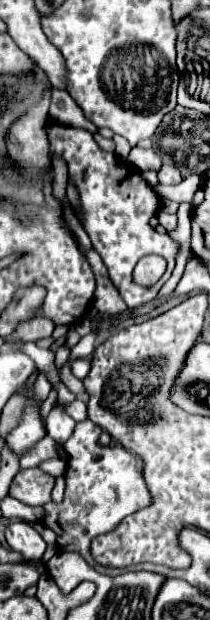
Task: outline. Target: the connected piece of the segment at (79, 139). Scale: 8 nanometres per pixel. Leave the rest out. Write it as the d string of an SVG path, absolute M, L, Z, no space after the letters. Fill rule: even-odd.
M47 124L47 134L51 142L51 152L61 154L69 164L69 180L77 184L81 206L83 206L83 228L87 230L93 248L101 254L113 284L119 288L125 304L129 308L145 304L157 296L161 286L169 280L175 260L179 254L179 244L165 234L157 234L149 226L149 218L159 210L159 198L143 180L141 172L129 164L121 162L115 154L105 152L97 146L93 136L87 130L71 128L63 124ZM145 254L159 254L167 260L167 270L163 280L153 284L151 288L143 288L133 284L131 272L139 258Z

